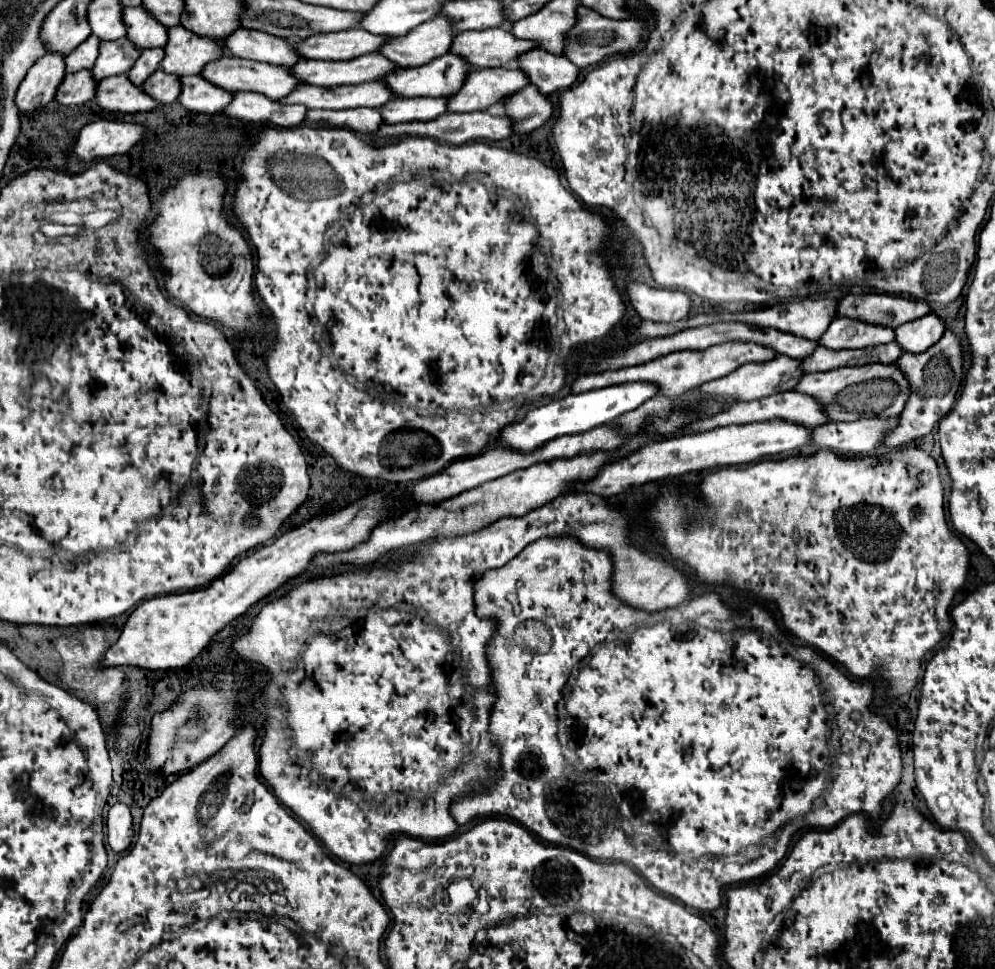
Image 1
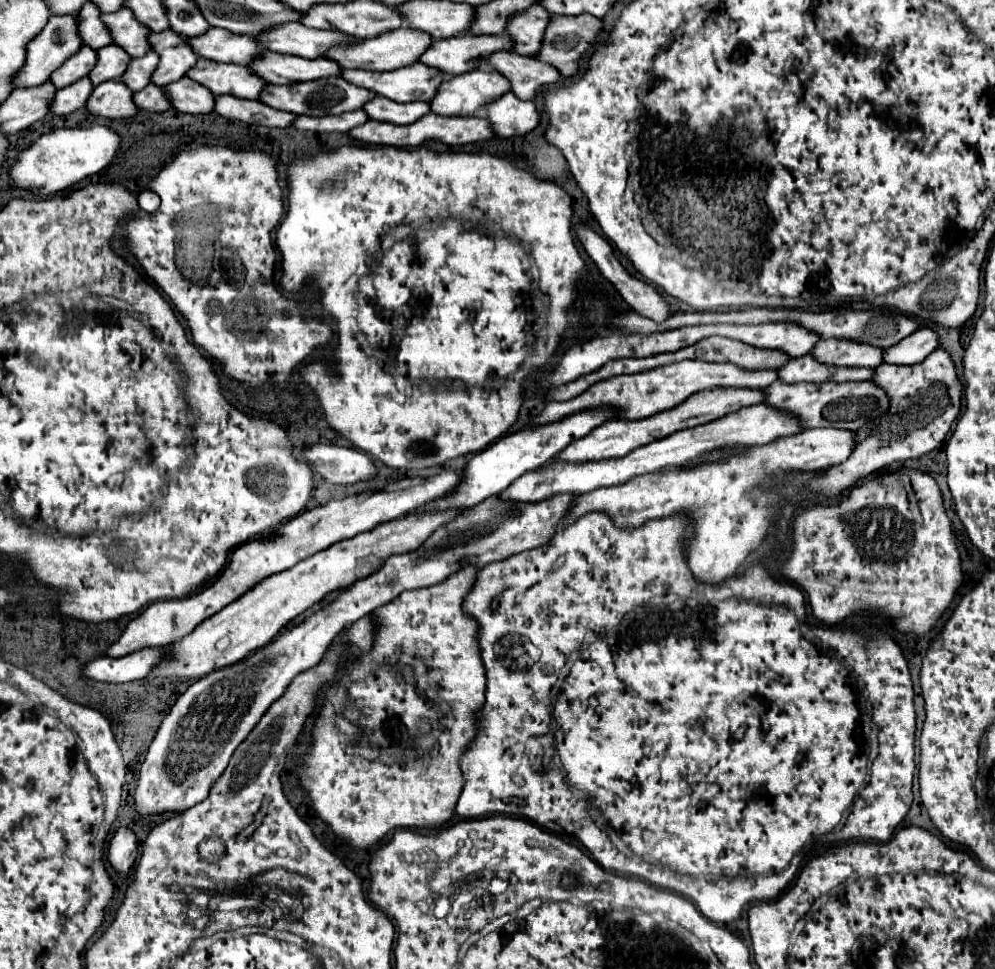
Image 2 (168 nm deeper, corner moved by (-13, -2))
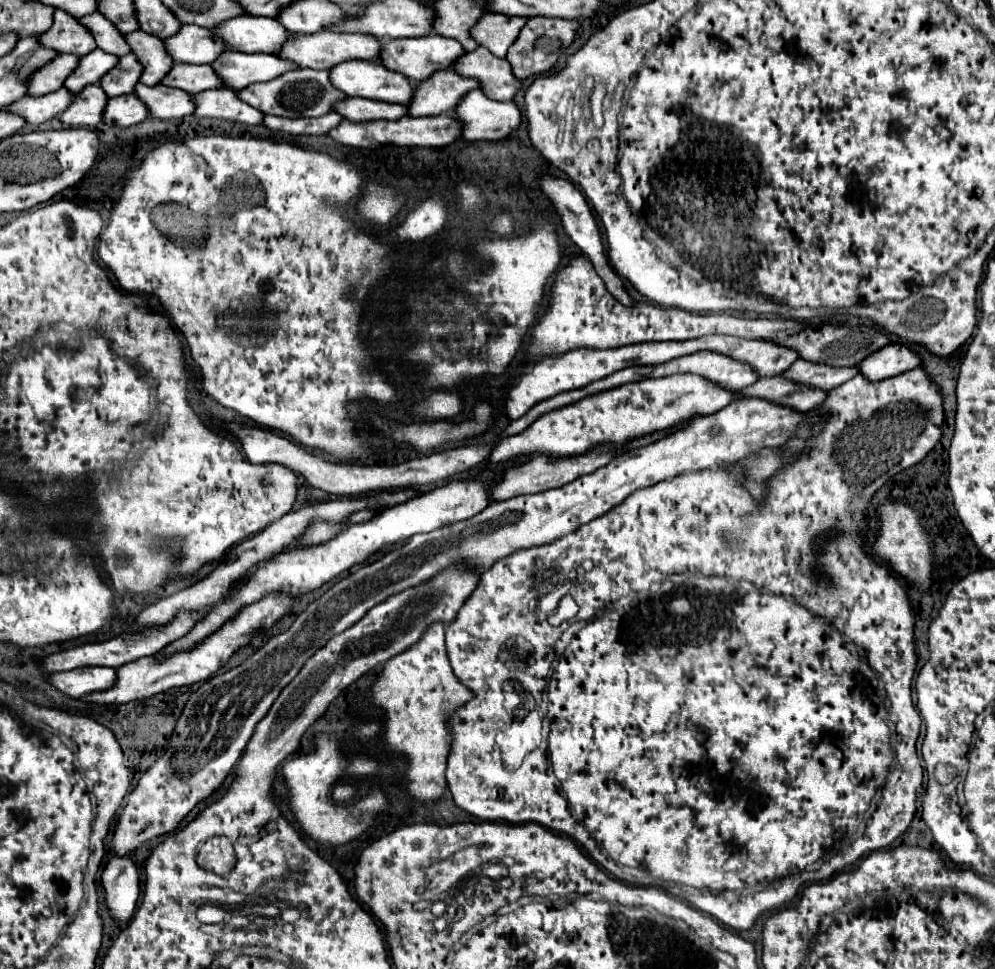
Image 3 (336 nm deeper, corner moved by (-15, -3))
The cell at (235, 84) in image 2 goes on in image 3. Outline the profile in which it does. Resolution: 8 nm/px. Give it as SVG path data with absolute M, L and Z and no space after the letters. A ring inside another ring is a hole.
M174 64L170 72L160 80L164 86L180 88L188 94L198 94L210 90L212 86L220 86L220 78L212 74L212 66L192 66L192 64Z

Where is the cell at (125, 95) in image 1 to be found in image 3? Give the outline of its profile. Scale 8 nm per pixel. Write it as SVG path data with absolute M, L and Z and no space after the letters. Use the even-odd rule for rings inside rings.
M90 84L82 92L74 94L72 104L58 118L70 128L94 128L100 124L100 114L104 114L106 100L108 96L100 90L100 84Z

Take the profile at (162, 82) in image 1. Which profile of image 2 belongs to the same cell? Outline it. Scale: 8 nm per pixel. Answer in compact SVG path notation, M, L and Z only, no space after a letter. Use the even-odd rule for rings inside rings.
M156 83L146 85L146 89L134 93L134 103L142 109L142 111L168 111L170 109L170 97L166 93L164 87L158 87Z

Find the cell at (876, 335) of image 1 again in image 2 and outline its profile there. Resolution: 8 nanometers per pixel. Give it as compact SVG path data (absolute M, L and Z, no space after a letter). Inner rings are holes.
M822 339L816 349L810 351L818 361L844 367L878 367L884 363L884 349L850 339Z

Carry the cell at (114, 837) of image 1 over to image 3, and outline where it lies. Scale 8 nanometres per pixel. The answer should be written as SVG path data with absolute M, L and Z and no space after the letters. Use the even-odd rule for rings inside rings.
M112 856L100 876L100 884L106 894L106 906L116 922L128 922L134 914L140 894L138 872L130 858Z

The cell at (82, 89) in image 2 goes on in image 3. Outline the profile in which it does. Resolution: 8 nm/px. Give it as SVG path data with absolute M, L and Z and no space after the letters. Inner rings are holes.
M60 88L52 94L44 94L38 98L24 96L18 102L12 102L10 106L6 106L6 110L12 114L20 114L28 124L38 126L38 124L62 114L64 108L68 108L68 102L72 102L72 92Z

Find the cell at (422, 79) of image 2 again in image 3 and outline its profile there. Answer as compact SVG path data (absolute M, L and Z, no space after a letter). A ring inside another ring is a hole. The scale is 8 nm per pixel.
M346 60L328 70L330 82L346 96L362 96L382 102L406 104L412 98L412 84L400 74L388 74L384 66L368 60Z

